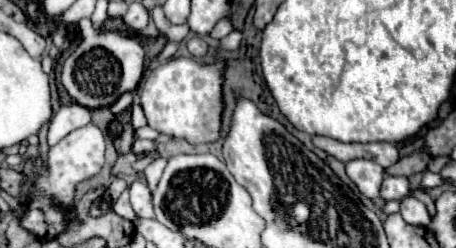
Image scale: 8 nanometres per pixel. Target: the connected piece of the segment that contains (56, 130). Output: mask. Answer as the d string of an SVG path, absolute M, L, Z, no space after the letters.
M68 104L62 106L50 120L50 128L48 128L48 144L54 146L56 142L60 142L66 134L70 134L72 130L90 124L90 114L92 110L80 104Z

